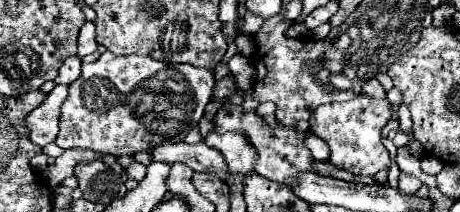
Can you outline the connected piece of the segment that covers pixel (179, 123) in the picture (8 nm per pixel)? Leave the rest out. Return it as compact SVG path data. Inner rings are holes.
M105 51L95 63L83 63L79 79L69 85L69 95L61 107L61 117L59 117L61 129L55 143L63 149L81 147L81 149L93 149L97 153L107 153L115 157L135 155L141 151L149 153L159 145L179 143L187 137L187 133L193 127L199 125L205 105L211 101L213 85L215 85L215 79L211 69L191 67L187 63L169 65L141 55L119 57L111 51Z

